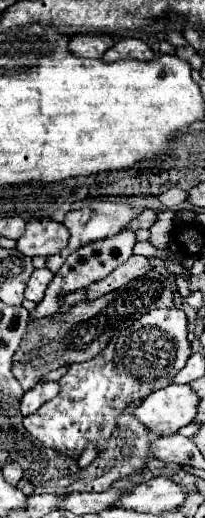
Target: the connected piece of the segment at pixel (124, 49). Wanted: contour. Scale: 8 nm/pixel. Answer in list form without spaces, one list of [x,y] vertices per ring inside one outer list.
[[[125,38],[107,50],[103,54],[103,60],[105,62],[117,62],[117,60],[125,60],[125,58],[135,58],[135,60],[147,62],[147,60],[153,60],[153,56],[155,56],[153,50],[143,40]]]

